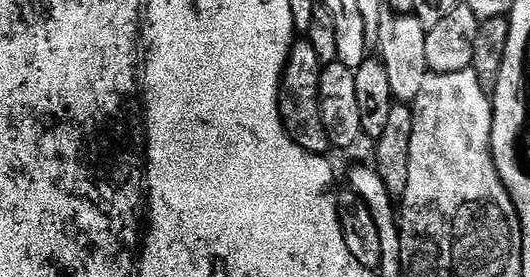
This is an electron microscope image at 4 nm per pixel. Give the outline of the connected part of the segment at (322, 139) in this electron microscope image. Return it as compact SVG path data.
M294 40L289 49L285 73L281 76L279 111L283 127L294 143L308 153L325 155L330 152L331 146L327 131L323 127L323 115L319 111L319 79L322 68L319 55L315 55L315 47L311 47L309 40Z

